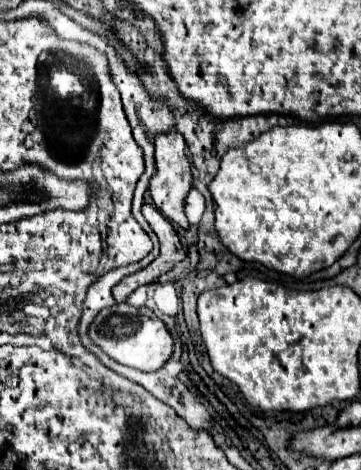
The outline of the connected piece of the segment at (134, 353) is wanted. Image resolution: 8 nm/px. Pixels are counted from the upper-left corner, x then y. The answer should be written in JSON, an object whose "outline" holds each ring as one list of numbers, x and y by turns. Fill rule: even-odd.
{"outline":[[114,304,110,308,104,308,98,312,94,322,88,328,90,340,100,346,112,360,142,370,142,372,154,372,162,368,162,364,170,358,174,350,172,336,168,334,162,320,158,320,152,312,144,312,142,308,134,308,128,304]]}

